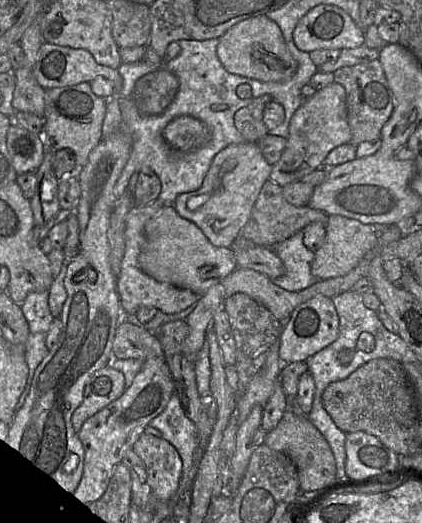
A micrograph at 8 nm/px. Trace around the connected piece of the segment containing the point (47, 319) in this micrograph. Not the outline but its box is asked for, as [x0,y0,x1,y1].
[21,291,54,334]

